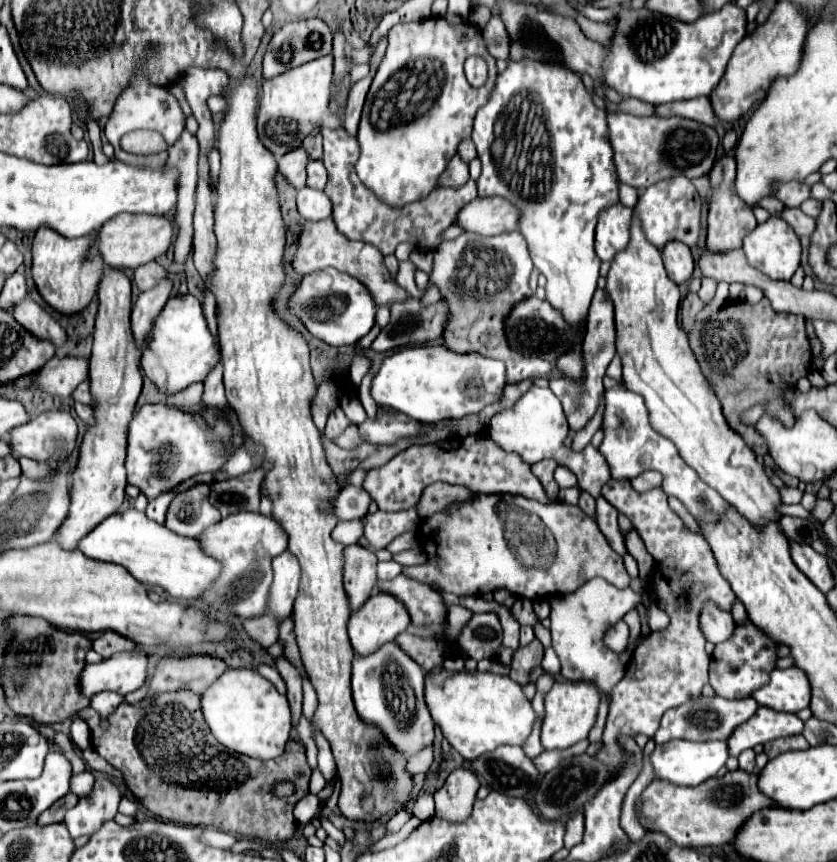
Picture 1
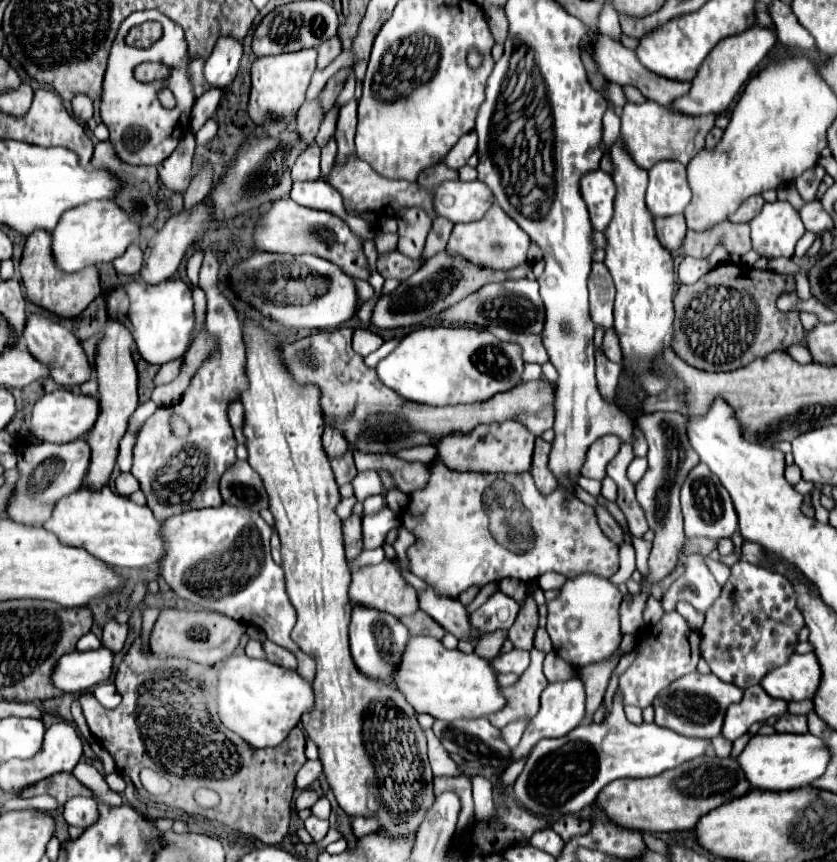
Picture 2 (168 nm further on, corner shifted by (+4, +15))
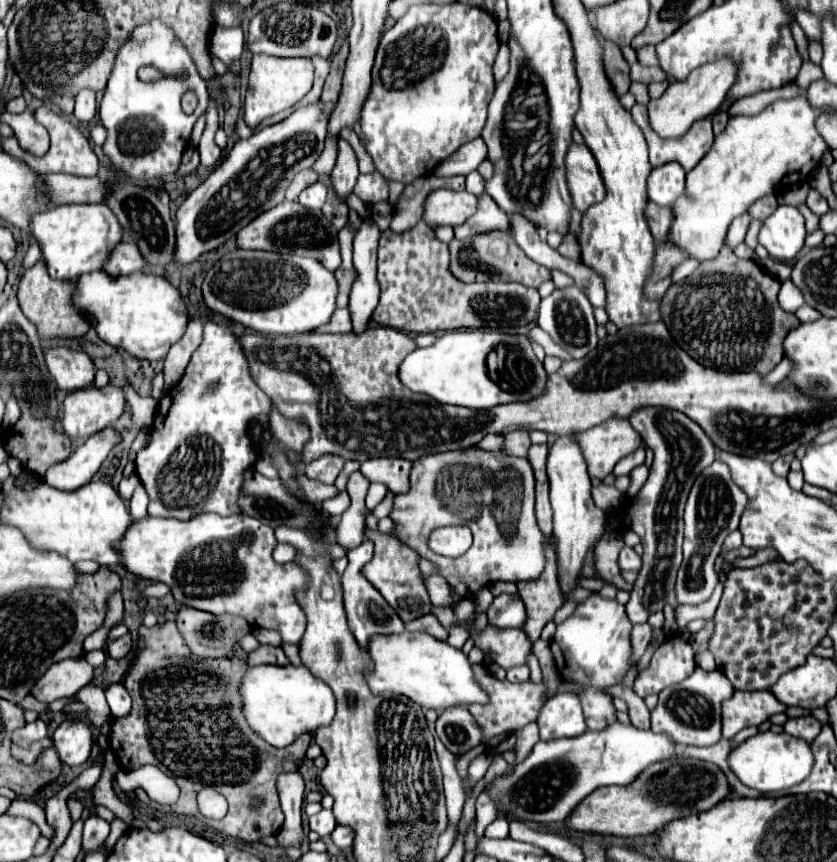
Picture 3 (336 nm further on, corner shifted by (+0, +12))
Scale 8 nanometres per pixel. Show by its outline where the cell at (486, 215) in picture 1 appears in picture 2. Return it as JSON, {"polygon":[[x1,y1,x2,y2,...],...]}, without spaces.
{"polygon":[[443,182,433,196,433,206,439,216,449,218,451,222,473,222,485,216,487,208,495,204,495,196,487,184,473,182]]}

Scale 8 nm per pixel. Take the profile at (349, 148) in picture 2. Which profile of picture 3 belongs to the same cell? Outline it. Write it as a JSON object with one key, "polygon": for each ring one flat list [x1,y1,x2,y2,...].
{"polygon":[[339,141,339,155,337,155,337,163,335,169,331,171,331,183,333,183,333,191,339,197,339,201,345,203,347,195,353,191,355,187,355,179,359,177,359,169,357,169,357,157,355,151,351,149,351,145,347,141]]}

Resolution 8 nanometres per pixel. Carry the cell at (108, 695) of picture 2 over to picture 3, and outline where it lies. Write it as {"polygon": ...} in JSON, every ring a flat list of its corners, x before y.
{"polygon":[[121,683,109,685,105,695,107,695,107,703,111,707,111,715,113,717,119,719,119,717,129,715,129,711,131,711,131,697,129,697,129,693,125,691,125,687]]}

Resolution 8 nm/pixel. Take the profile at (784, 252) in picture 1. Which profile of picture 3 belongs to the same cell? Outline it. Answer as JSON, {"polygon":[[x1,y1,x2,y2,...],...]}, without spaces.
{"polygon":[[779,205,773,215,763,221,759,243,773,259,791,261,805,243,805,219,797,207]]}

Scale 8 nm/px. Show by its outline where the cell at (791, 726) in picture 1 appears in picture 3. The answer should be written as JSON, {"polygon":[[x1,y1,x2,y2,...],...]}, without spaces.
{"polygon":[[735,691,731,699,723,701,723,737,733,739,741,729,761,725,771,715,783,713,785,709,787,707,779,703,771,691]]}

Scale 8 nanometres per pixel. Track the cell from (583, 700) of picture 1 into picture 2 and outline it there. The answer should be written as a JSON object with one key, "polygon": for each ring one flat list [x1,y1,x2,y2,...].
{"polygon":[[569,678,565,682,551,682,543,694,541,694,541,708,537,712,537,716,531,718,519,746,513,750,513,760,519,760,521,756,529,754,529,750,543,738,561,738,567,732,571,732,575,726,581,724,585,714,585,684,581,682,581,678]]}

